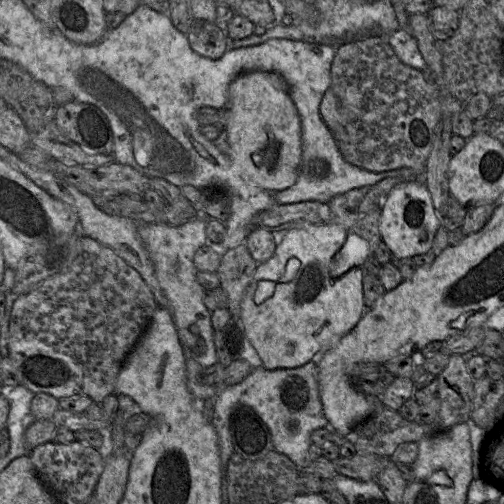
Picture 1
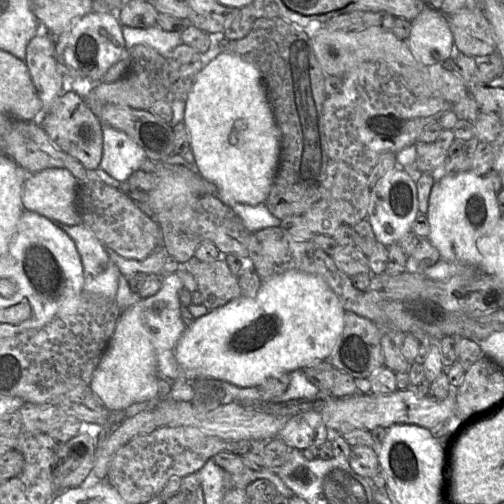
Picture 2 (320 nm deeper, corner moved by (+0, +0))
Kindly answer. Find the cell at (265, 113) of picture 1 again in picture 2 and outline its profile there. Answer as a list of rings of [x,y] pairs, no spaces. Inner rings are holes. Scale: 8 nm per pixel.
[[[209,53],[204,56],[205,64],[185,100],[183,120],[189,132],[195,165],[200,176],[215,187],[221,197],[249,206],[264,204],[279,166],[281,134],[262,76],[254,65],[236,55]]]

